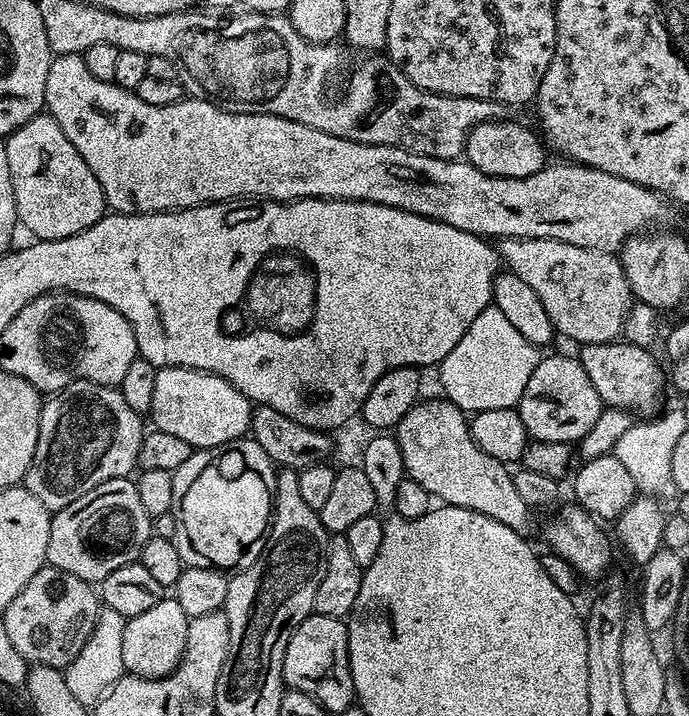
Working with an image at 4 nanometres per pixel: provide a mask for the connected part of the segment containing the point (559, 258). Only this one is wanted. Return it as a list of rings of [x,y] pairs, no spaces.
[[[505,236],[495,241],[494,247],[500,254],[503,267],[518,274],[518,278],[522,278],[522,282],[526,282],[526,286],[531,286],[534,294],[538,294],[542,306],[546,306],[546,314],[550,314],[550,322],[561,337],[569,336],[576,340],[577,345],[610,344],[623,333],[624,322],[633,306],[634,297],[630,282],[626,282],[619,255],[570,246],[570,242],[558,242],[550,238]]]

